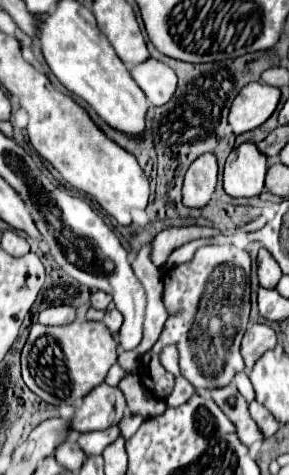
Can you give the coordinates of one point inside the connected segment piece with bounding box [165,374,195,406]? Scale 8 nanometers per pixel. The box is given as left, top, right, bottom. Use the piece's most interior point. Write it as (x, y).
(183, 390)

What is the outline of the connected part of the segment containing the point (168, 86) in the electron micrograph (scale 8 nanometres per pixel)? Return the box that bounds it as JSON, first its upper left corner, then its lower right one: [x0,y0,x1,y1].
[131,58,177,106]

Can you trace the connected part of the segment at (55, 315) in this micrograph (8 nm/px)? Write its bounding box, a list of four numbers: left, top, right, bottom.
[39,306,75,326]

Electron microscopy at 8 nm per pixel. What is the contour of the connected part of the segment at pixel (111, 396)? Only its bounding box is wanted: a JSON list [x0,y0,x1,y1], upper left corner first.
[69,384,127,432]

